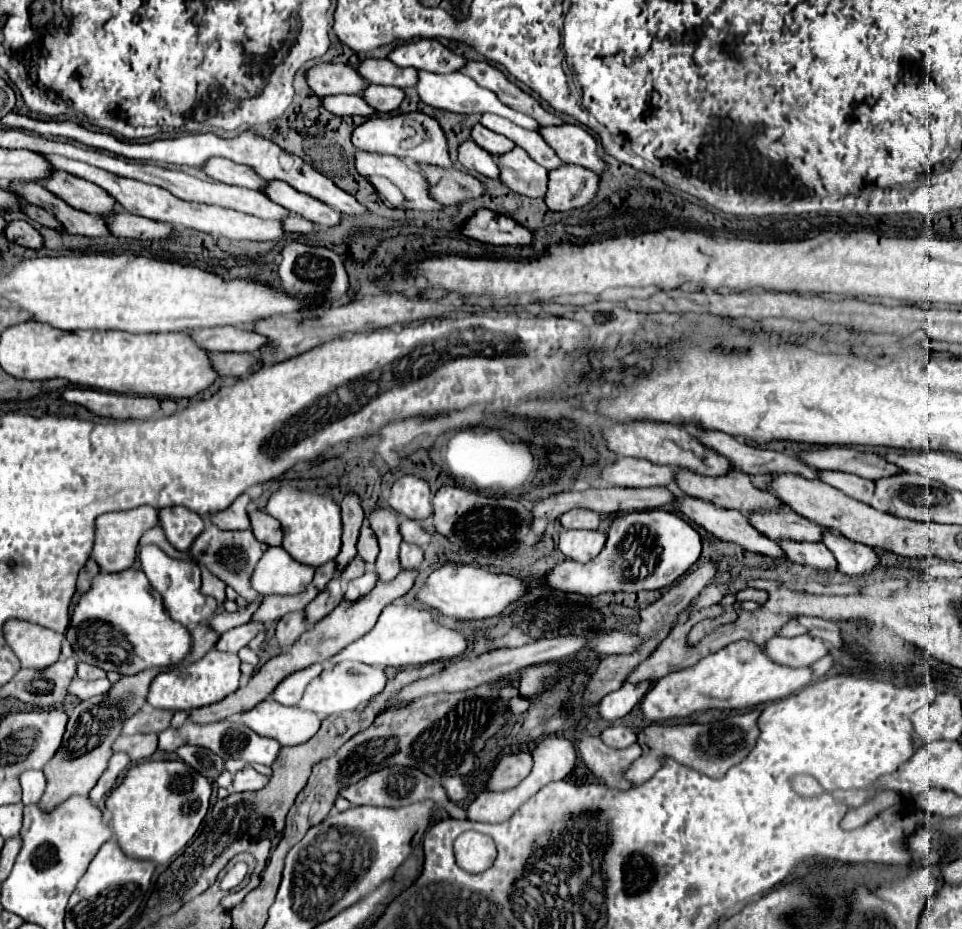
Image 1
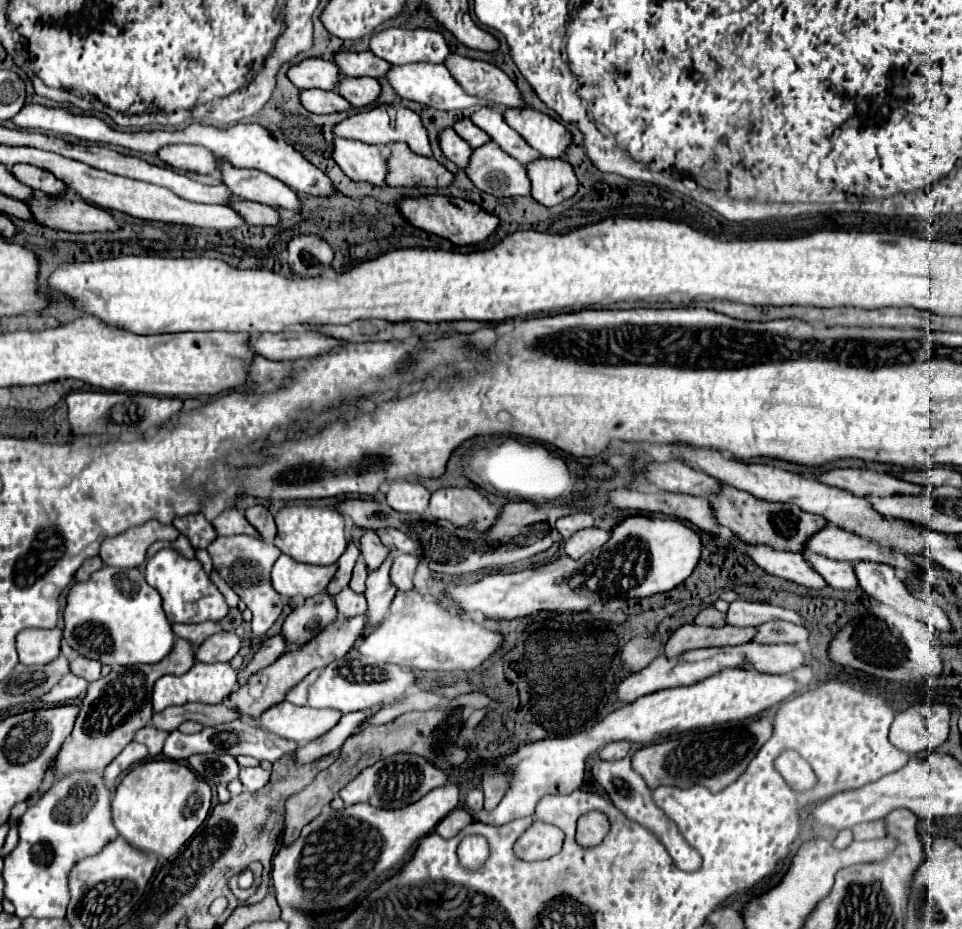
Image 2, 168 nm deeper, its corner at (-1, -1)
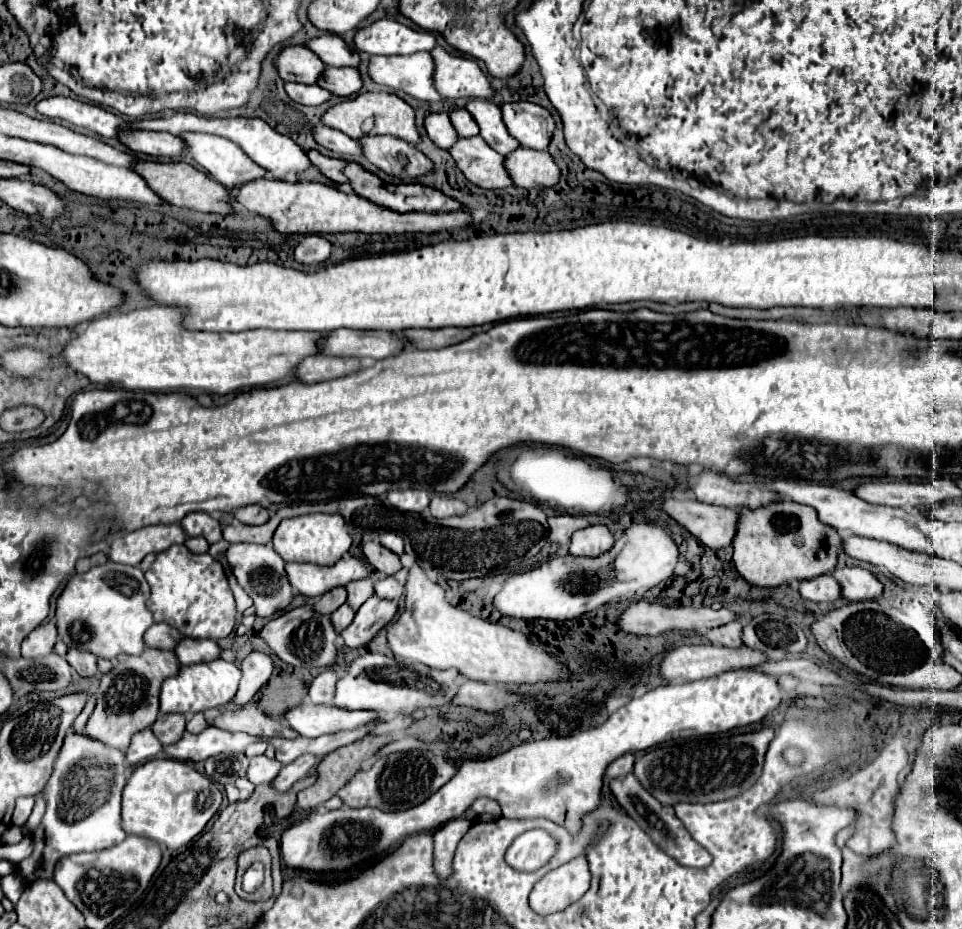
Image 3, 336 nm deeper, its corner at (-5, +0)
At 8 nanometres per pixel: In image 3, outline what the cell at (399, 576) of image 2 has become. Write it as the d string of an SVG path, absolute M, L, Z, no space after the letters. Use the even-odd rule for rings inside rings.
M401 569L399 573L395 575L389 575L381 581L375 583L375 593L379 597L385 597L385 599L399 599L403 593L405 593L405 583L407 583L407 573L409 569Z

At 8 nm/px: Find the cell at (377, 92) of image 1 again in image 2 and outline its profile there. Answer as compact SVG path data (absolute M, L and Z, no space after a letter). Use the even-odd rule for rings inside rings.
M343 76L337 84L337 92L347 102L351 102L351 106L367 106L379 96L381 86L375 78L369 78L369 76L359 76L359 78Z

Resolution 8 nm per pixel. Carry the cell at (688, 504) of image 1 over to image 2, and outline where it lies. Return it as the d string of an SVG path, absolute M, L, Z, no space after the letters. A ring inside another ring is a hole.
M731 536L731 542L737 548L747 548L747 552L755 560L755 564L761 566L767 574L791 580L791 582L801 584L811 590L821 590L827 586L827 582L805 562L805 558L801 554L771 550L769 546L747 546L747 544L741 544L735 536Z

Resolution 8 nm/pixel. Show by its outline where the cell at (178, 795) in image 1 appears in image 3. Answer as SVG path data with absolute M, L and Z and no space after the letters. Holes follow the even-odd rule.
M151 759L139 765L127 779L121 825L127 835L147 837L167 849L179 849L203 831L219 805L221 791L205 775L175 759Z

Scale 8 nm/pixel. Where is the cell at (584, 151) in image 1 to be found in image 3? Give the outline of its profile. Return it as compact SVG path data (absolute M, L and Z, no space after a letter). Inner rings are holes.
M517 101L501 105L501 111L507 131L521 143L521 147L537 151L547 149L551 133L555 131L555 119L545 107L529 101Z

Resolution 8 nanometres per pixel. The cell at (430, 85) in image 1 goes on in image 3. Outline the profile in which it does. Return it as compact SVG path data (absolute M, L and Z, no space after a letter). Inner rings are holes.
M429 53L371 57L369 75L375 83L403 91L421 101L443 101L435 91L435 63Z

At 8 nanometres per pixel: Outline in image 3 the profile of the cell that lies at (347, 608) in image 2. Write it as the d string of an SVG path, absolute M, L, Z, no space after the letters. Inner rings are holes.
M341 605L337 611L331 613L331 621L337 629L345 629L355 617L355 611L351 609L351 605Z

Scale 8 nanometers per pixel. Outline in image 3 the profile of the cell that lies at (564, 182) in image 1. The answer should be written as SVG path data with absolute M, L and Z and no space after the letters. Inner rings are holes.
M519 147L505 157L505 167L517 187L549 189L561 181L559 167L547 151Z

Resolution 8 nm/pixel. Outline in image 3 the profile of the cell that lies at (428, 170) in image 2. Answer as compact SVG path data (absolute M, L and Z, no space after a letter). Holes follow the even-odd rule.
M391 135L363 137L361 145L363 155L391 177L417 179L431 173L431 161L427 161L427 157L419 153L419 149L415 149L411 143L399 137Z

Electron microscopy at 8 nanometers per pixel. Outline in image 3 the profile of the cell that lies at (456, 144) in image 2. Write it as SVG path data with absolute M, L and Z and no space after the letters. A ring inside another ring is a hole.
M433 113L425 119L425 129L429 139L439 145L441 149L451 149L451 145L455 145L455 141L459 139L459 135L455 133L449 115L447 113Z

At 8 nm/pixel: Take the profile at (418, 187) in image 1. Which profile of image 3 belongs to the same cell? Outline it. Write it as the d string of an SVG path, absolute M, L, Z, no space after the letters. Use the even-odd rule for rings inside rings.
M319 125L315 129L315 141L319 145L323 145L325 149L329 149L333 153L339 153L339 155L363 155L359 139L351 139L345 133L329 129L325 125Z

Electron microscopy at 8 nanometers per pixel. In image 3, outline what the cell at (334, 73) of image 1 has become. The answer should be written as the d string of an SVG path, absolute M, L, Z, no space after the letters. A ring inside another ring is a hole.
M287 47L277 59L283 81L315 85L325 71L325 63L307 47Z

